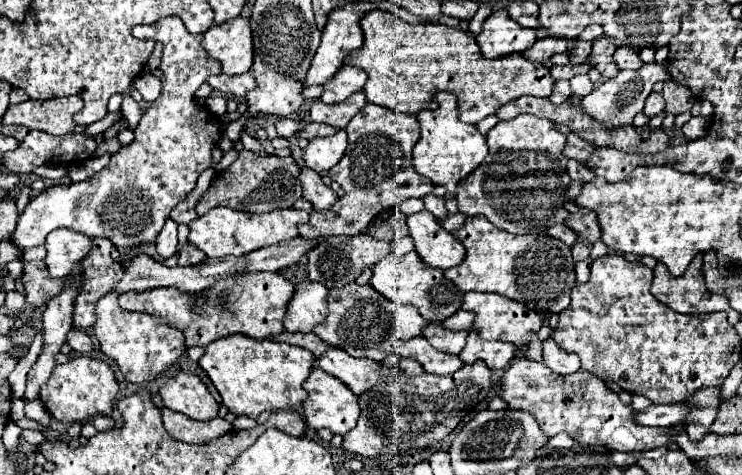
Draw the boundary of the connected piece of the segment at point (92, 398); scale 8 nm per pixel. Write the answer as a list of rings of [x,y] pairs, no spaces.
[[[77,356],[71,358],[65,364],[57,364],[49,376],[49,380],[41,386],[39,398],[45,404],[47,412],[59,420],[59,422],[83,422],[87,418],[93,418],[97,414],[109,416],[113,410],[115,394],[119,386],[113,376],[113,370],[109,364],[87,358],[87,356]]]

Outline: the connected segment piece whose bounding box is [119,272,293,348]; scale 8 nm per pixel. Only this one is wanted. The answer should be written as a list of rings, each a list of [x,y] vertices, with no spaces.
[[[243,272],[229,276],[205,288],[199,296],[175,288],[153,288],[145,292],[123,292],[119,306],[123,310],[153,312],[165,316],[167,322],[179,328],[187,346],[201,346],[231,334],[245,334],[249,338],[269,338],[283,332],[285,308],[293,296],[293,284],[277,272]]]

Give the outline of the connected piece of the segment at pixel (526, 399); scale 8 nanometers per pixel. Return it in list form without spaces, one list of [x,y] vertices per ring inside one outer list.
[[[515,358],[513,364],[501,376],[499,394],[509,410],[529,412],[539,428],[549,436],[567,432],[579,444],[597,446],[603,444],[619,452],[647,452],[659,446],[669,446],[673,438],[685,432],[683,424],[671,428],[653,428],[635,424],[633,416],[637,414],[633,406],[623,404],[617,392],[609,390],[603,380],[597,380],[591,372],[577,370],[569,376],[559,376],[551,372],[543,362],[531,362],[525,358]]]

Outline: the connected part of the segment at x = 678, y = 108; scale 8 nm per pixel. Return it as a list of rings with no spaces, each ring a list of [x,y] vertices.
[[[667,80],[663,84],[663,98],[667,102],[667,112],[671,114],[681,114],[681,112],[689,112],[691,106],[695,104],[695,98],[691,94],[691,90],[683,84],[677,84],[673,80]]]

